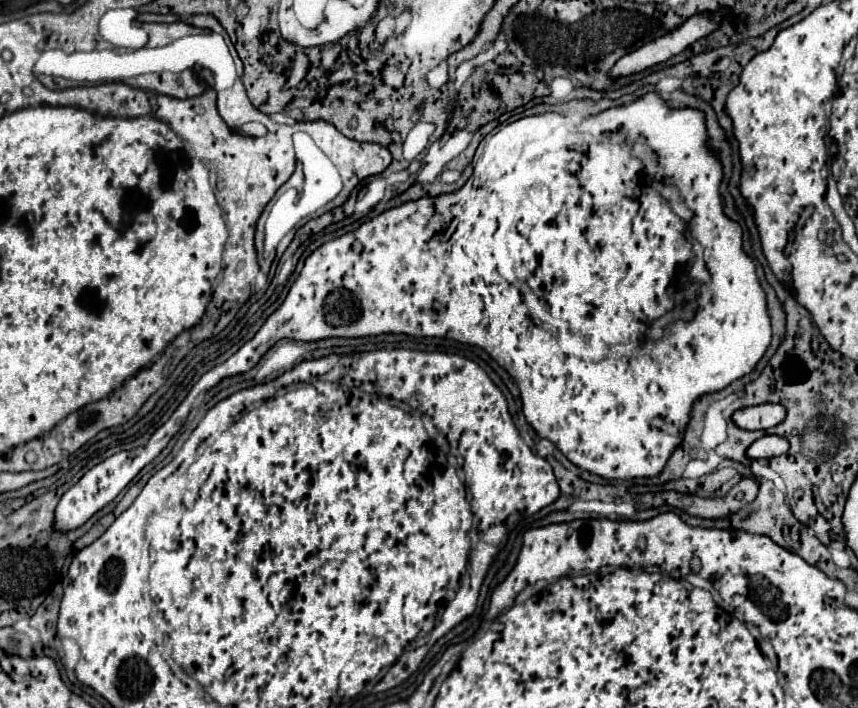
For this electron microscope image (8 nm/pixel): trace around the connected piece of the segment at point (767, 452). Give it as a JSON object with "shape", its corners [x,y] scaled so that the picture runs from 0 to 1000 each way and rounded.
{"shape":[[[892,613],[887,616],[885,621],[880,621],[868,644],[873,650],[882,650],[882,647],[901,647],[901,644],[910,644],[920,636],[920,624],[913,619],[913,616],[899,616],[899,613]]]}

